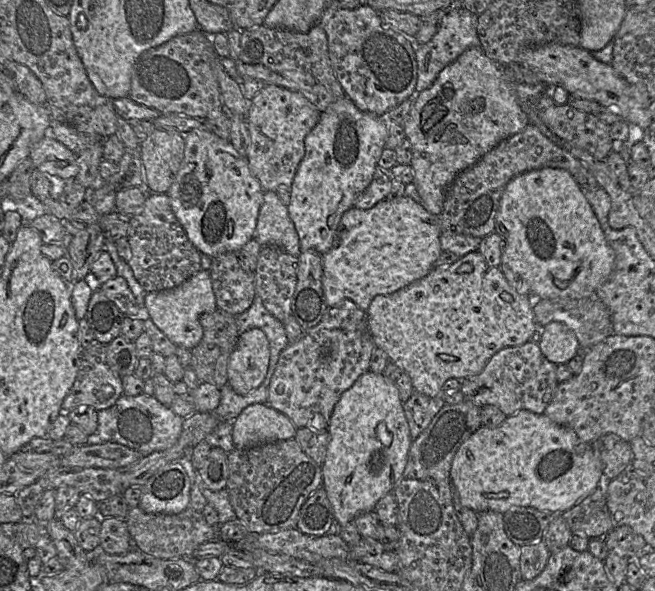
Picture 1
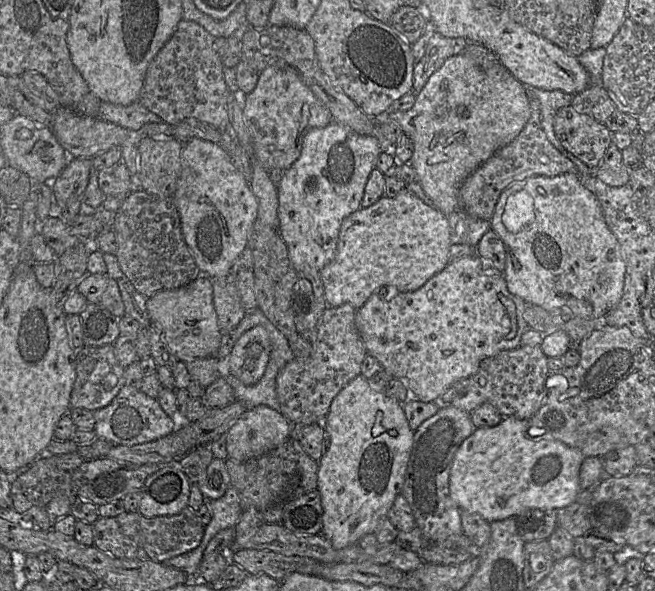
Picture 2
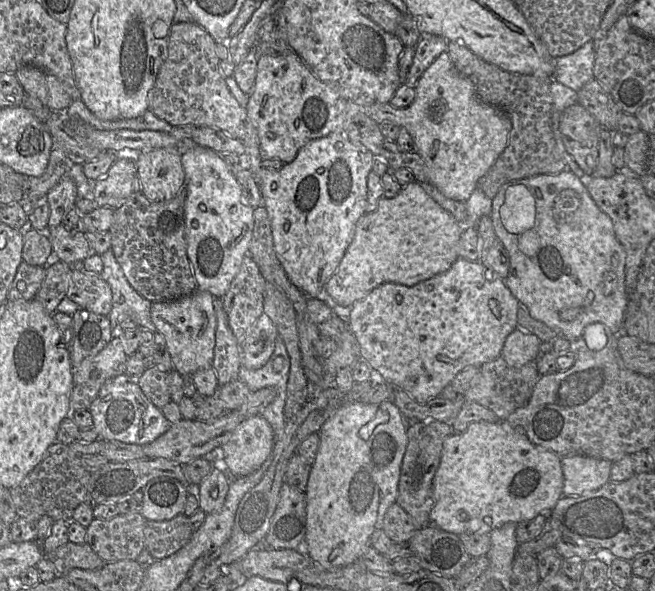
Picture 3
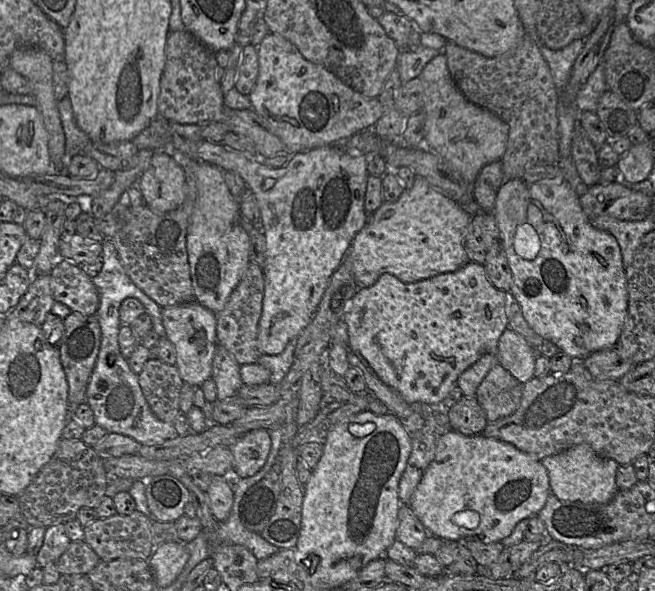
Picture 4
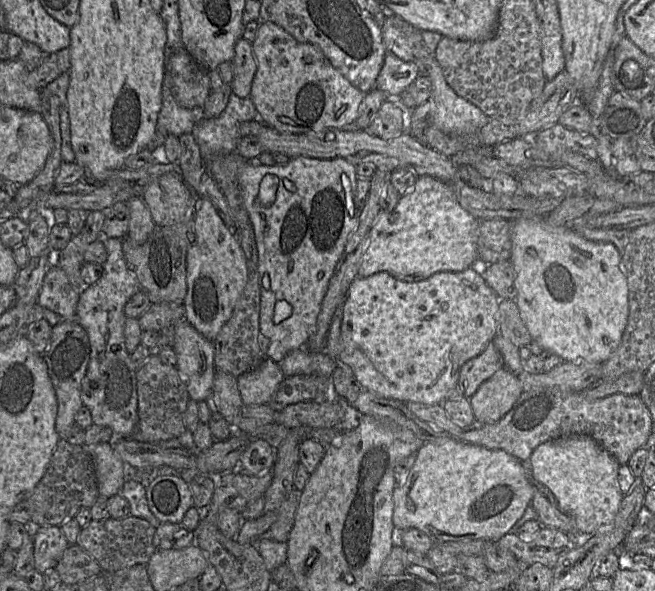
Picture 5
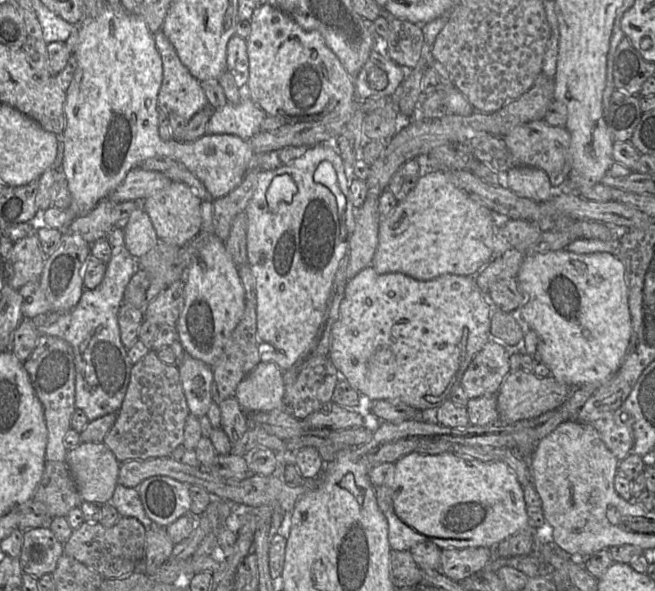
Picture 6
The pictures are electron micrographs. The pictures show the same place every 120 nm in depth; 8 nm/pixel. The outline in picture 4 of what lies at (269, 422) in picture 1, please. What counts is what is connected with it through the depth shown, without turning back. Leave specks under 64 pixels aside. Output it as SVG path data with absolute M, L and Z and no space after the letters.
M269 430L248 431L229 448L234 458L233 475L238 479L254 476L266 463L271 449Z

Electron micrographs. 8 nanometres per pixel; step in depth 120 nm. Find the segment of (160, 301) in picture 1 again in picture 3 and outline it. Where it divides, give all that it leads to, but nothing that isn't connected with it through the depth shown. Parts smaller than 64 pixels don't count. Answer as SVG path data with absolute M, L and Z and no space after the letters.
M197 289L176 300L152 302L152 322L164 337L174 370L180 375L192 376L197 370L212 367L217 327L214 298L210 292Z

